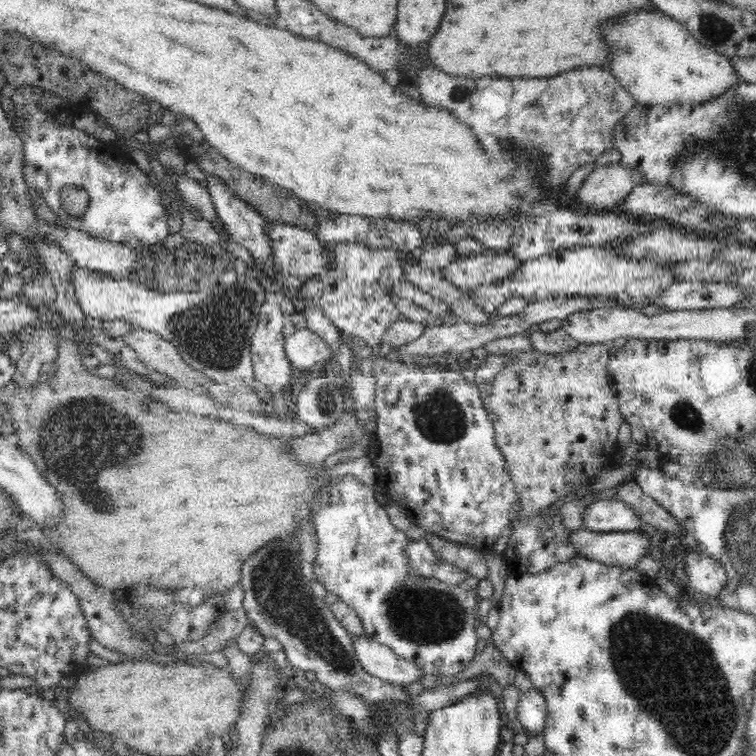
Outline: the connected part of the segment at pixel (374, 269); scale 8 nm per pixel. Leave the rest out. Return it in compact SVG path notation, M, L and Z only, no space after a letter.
M340 242L334 244L331 259L328 259L327 269L316 277L306 277L302 283L302 291L296 288L296 295L291 298L293 307L306 315L306 310L319 306L330 322L344 336L350 336L355 342L378 346L385 341L385 335L394 322L407 320L390 296L390 288L402 279L400 251L380 248L374 249L365 244Z

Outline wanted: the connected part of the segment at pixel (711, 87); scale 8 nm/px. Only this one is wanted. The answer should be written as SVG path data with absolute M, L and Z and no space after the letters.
M656 9L628 10L602 22L600 38L610 46L607 70L620 87L645 105L700 102L724 94L740 80L726 56L706 47L680 23Z

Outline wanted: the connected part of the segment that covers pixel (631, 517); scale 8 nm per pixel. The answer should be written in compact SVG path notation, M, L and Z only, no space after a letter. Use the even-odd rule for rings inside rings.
M613 499L592 502L582 514L582 525L594 532L634 531L642 523L636 511Z

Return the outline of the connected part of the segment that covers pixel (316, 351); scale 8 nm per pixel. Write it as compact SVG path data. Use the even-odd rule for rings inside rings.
M307 328L285 336L283 349L290 364L303 375L316 373L320 365L329 359L329 350L324 341Z

